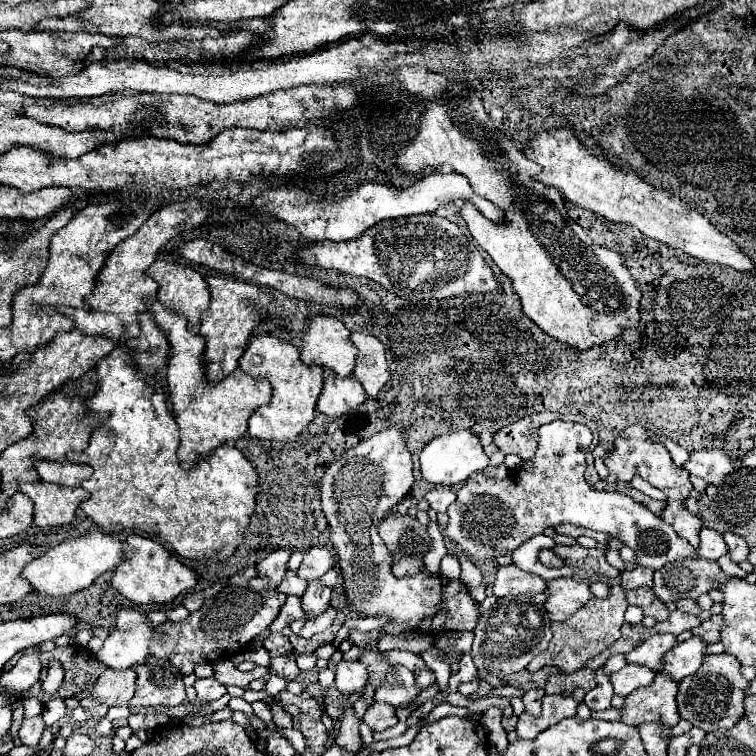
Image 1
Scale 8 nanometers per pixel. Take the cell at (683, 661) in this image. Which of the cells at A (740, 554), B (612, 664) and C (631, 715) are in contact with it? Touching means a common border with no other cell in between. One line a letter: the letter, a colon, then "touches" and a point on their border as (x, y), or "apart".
A: apart
B: apart
C: touches (668, 676)

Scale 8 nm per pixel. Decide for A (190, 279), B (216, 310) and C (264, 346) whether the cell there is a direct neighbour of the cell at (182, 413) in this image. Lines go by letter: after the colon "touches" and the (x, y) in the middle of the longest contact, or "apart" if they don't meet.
A: touches (177, 314)
B: touches (202, 369)
C: touches (259, 406)

